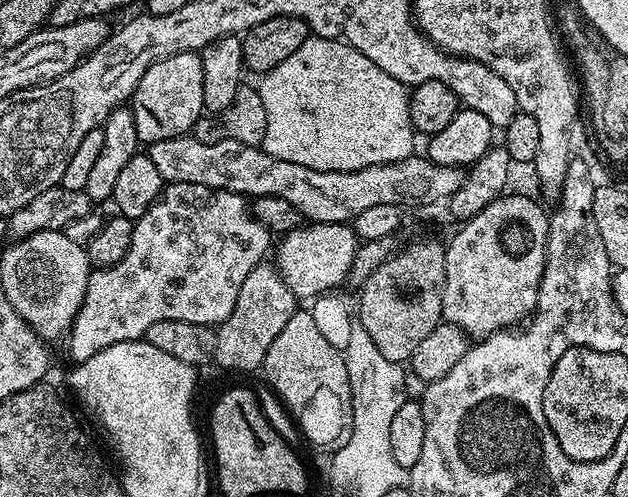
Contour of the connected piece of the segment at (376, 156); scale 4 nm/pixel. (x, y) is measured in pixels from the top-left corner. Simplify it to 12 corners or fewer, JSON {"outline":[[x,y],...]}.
{"outline":[[308,37],[258,84],[261,146],[360,171],[408,159],[407,84]]}

